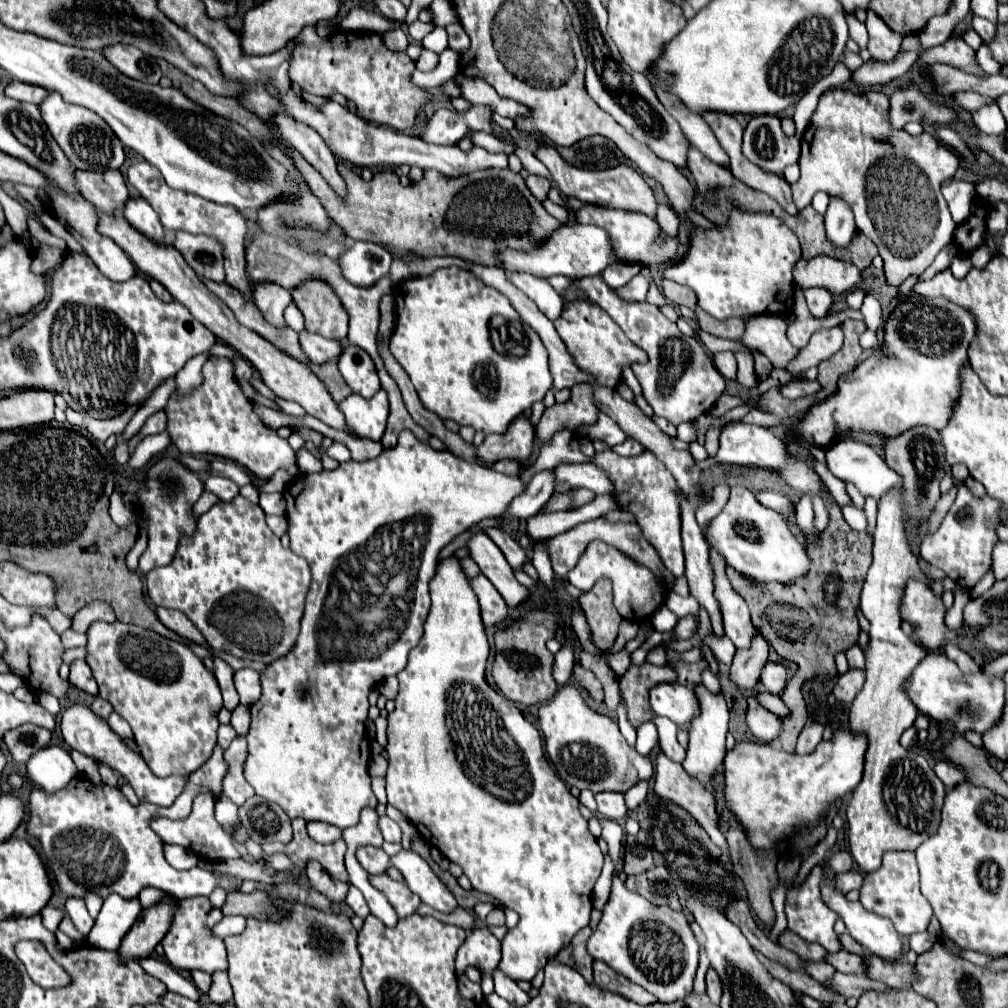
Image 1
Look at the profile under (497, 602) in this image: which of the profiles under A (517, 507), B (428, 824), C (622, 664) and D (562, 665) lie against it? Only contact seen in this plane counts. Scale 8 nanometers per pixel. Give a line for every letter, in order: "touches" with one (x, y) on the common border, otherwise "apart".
A: apart
B: touches (477, 602)
C: apart
D: apart

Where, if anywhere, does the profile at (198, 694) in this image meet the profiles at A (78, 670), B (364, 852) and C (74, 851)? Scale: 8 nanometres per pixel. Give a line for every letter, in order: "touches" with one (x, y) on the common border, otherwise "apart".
A: touches (93, 675)
B: apart
C: touches (204, 763)

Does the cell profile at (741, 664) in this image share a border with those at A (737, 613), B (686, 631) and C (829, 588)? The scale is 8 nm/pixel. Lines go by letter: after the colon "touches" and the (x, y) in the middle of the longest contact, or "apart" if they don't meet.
A: touches (750, 643)
B: apart
C: touches (764, 639)

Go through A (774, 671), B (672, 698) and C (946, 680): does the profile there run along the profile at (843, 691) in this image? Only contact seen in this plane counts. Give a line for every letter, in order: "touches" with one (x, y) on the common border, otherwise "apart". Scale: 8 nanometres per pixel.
A: apart
B: apart
C: apart

